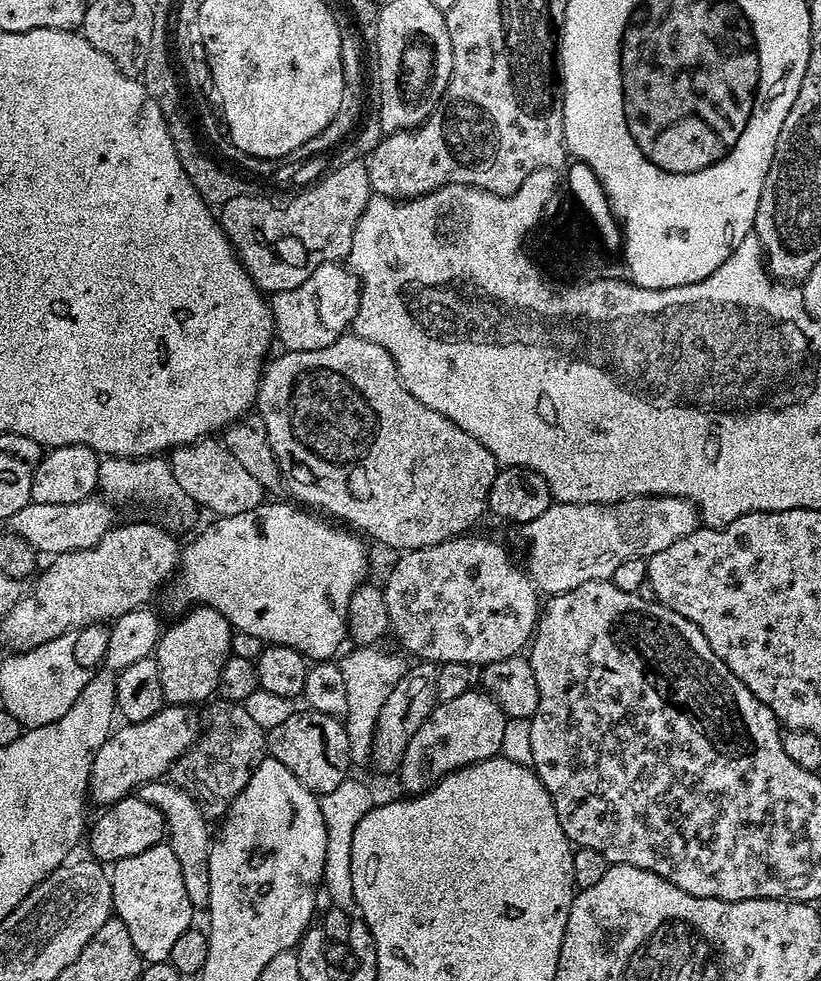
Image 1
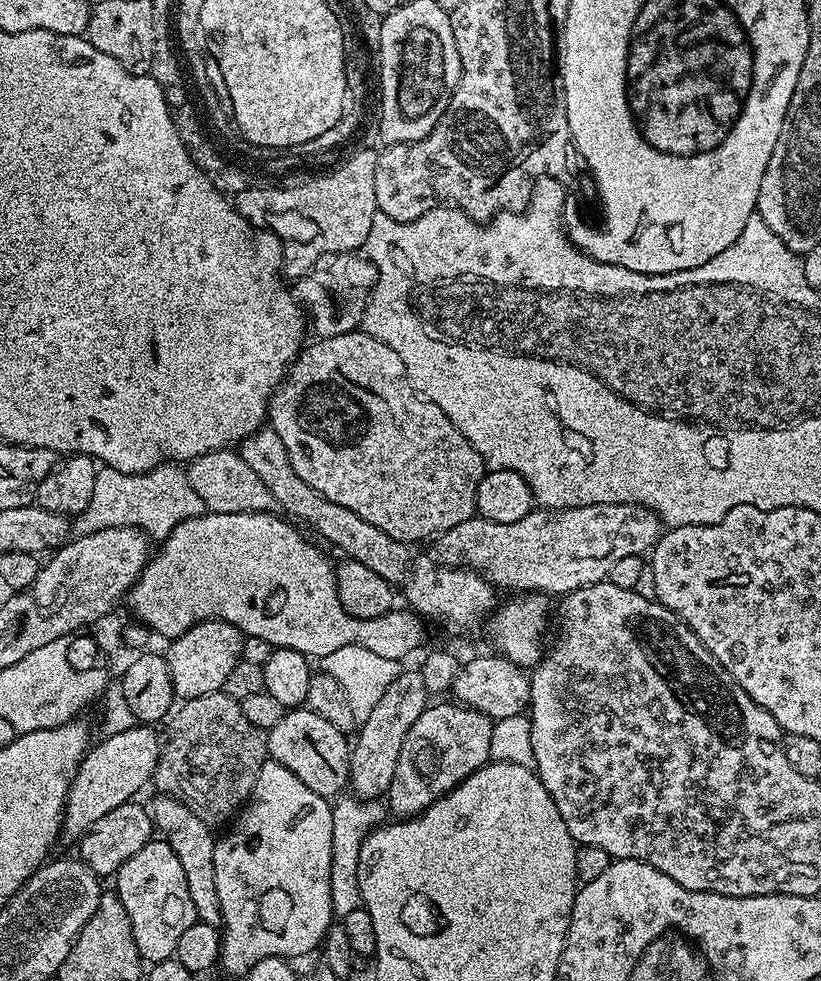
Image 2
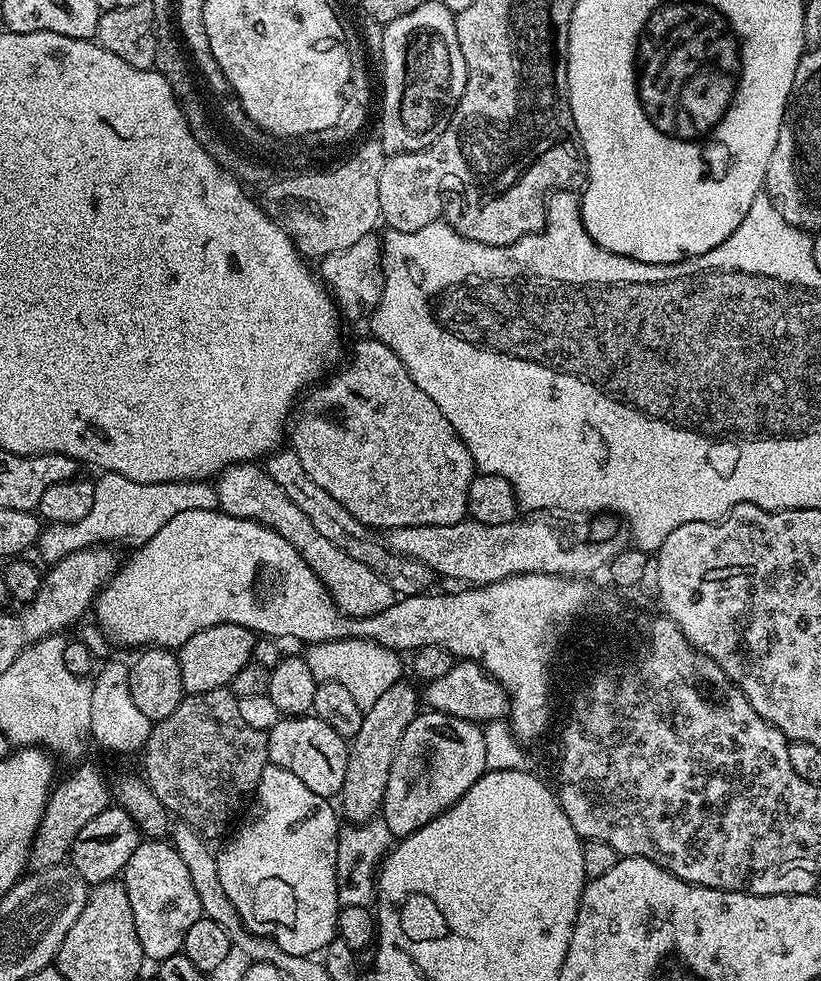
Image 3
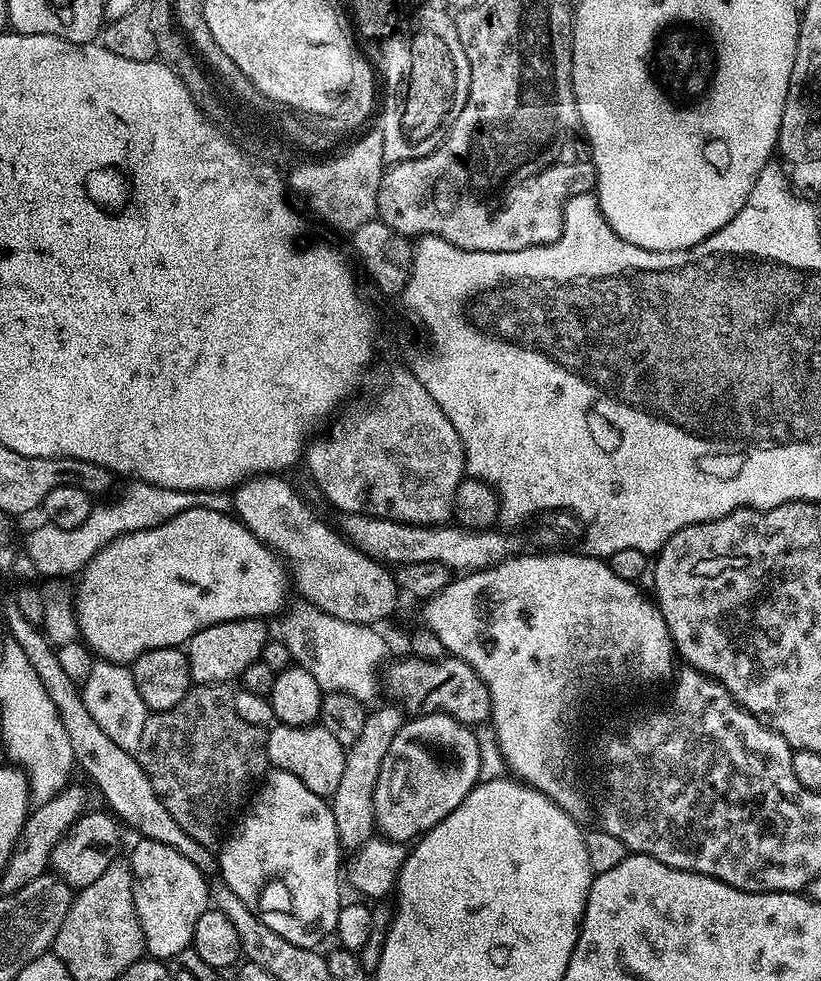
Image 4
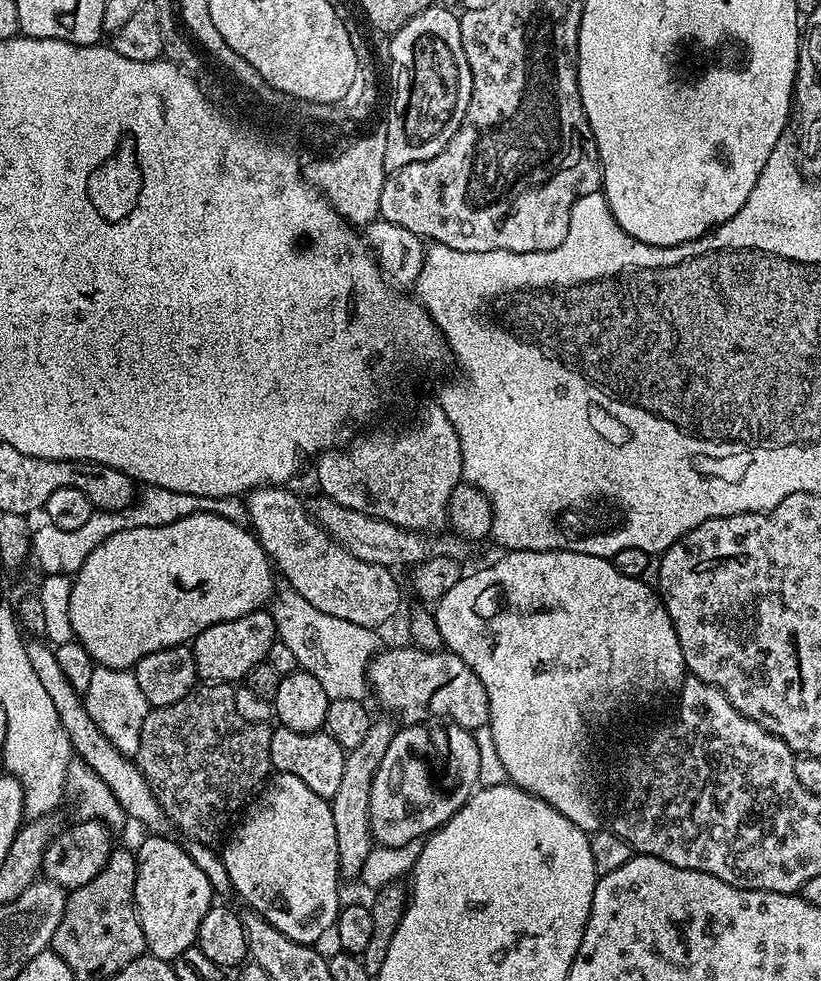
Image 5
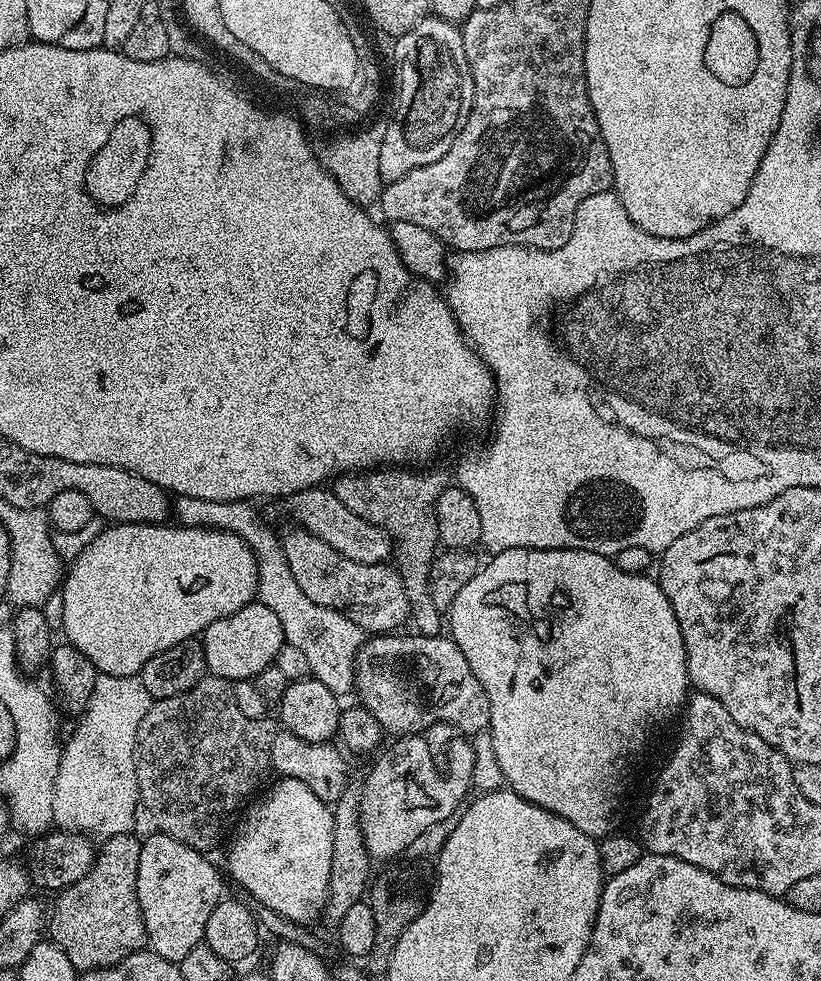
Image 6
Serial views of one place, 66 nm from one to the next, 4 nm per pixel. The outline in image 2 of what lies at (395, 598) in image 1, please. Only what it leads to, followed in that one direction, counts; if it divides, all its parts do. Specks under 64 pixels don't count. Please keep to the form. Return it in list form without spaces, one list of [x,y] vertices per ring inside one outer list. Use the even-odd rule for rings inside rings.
[[[417,555],[412,561],[412,568],[408,571],[408,579],[402,585],[404,600],[409,609],[425,621],[437,620],[445,624],[452,632],[472,632],[480,623],[489,619],[490,613],[497,607],[497,589],[484,579],[479,572],[473,572],[471,568],[450,568],[446,564],[437,564],[431,555]]]

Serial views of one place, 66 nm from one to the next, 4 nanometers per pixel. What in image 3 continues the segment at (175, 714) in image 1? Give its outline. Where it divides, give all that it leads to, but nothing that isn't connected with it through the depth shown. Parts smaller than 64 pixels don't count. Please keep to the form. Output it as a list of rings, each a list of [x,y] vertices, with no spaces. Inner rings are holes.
[[[84,764],[76,768],[64,781],[51,789],[46,810],[40,819],[38,830],[32,839],[32,851],[28,854],[28,868],[33,872],[61,867],[69,859],[72,844],[82,831],[82,826],[90,822],[90,818],[98,818],[102,810],[110,807],[110,786],[104,776],[92,764]]]

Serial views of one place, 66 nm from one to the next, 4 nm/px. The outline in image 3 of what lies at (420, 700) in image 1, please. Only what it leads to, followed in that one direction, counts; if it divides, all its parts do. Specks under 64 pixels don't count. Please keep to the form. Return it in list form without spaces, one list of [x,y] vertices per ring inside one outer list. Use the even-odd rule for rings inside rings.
[[[407,682],[390,686],[374,706],[370,706],[362,718],[362,727],[348,746],[346,762],[346,782],[342,782],[342,790],[338,797],[338,808],[349,825],[364,824],[367,820],[377,819],[381,811],[386,782],[390,782],[390,766],[394,766],[394,754],[398,750],[398,742],[402,734],[406,734],[406,726],[418,715],[418,692]]]

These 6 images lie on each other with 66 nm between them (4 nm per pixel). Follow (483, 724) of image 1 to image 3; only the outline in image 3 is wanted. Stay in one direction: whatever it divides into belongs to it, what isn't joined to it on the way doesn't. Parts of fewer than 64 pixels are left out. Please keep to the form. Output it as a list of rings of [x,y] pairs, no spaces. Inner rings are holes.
[[[421,711],[410,722],[410,726],[406,726],[406,734],[402,734],[398,742],[394,766],[390,766],[390,782],[386,782],[382,819],[393,837],[403,838],[414,834],[422,826],[441,816],[447,808],[453,808],[462,794],[466,794],[466,790],[470,790],[470,786],[474,786],[474,782],[478,782],[478,778],[484,775],[486,766],[484,729],[479,723],[447,716],[445,712]]]

